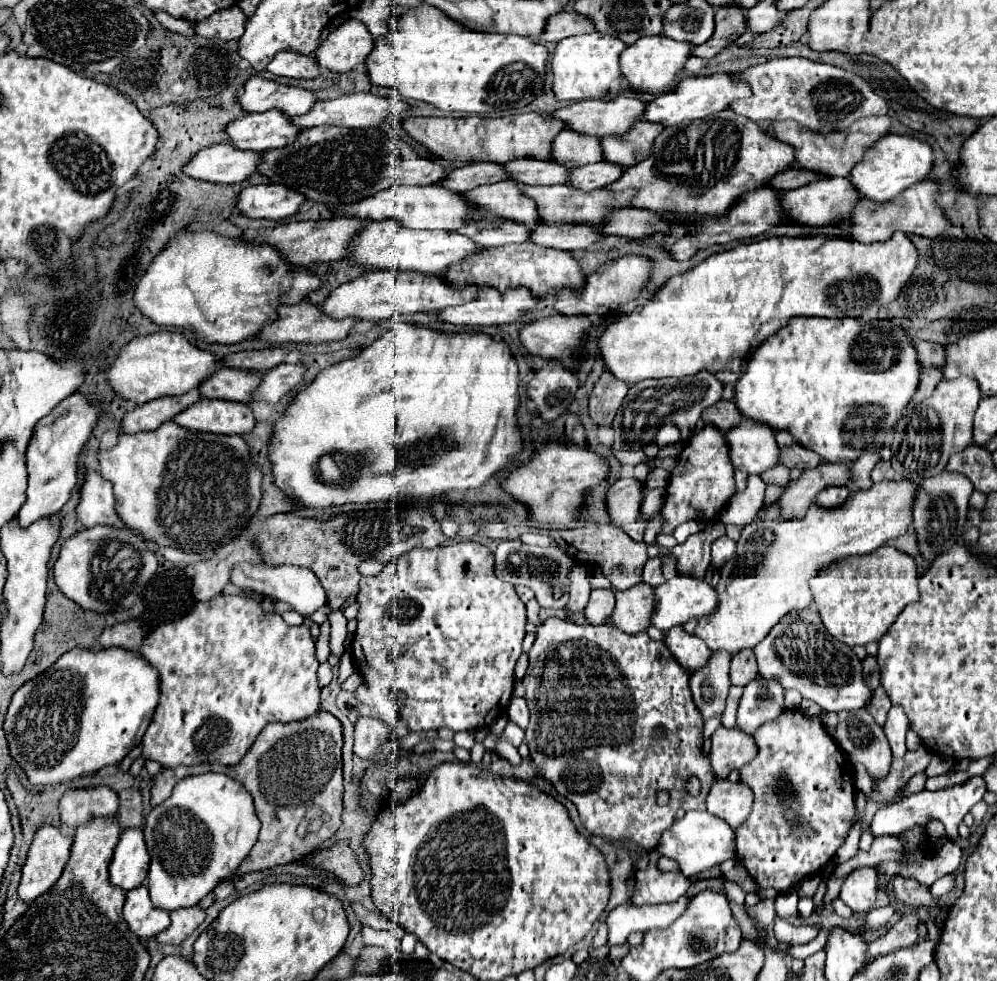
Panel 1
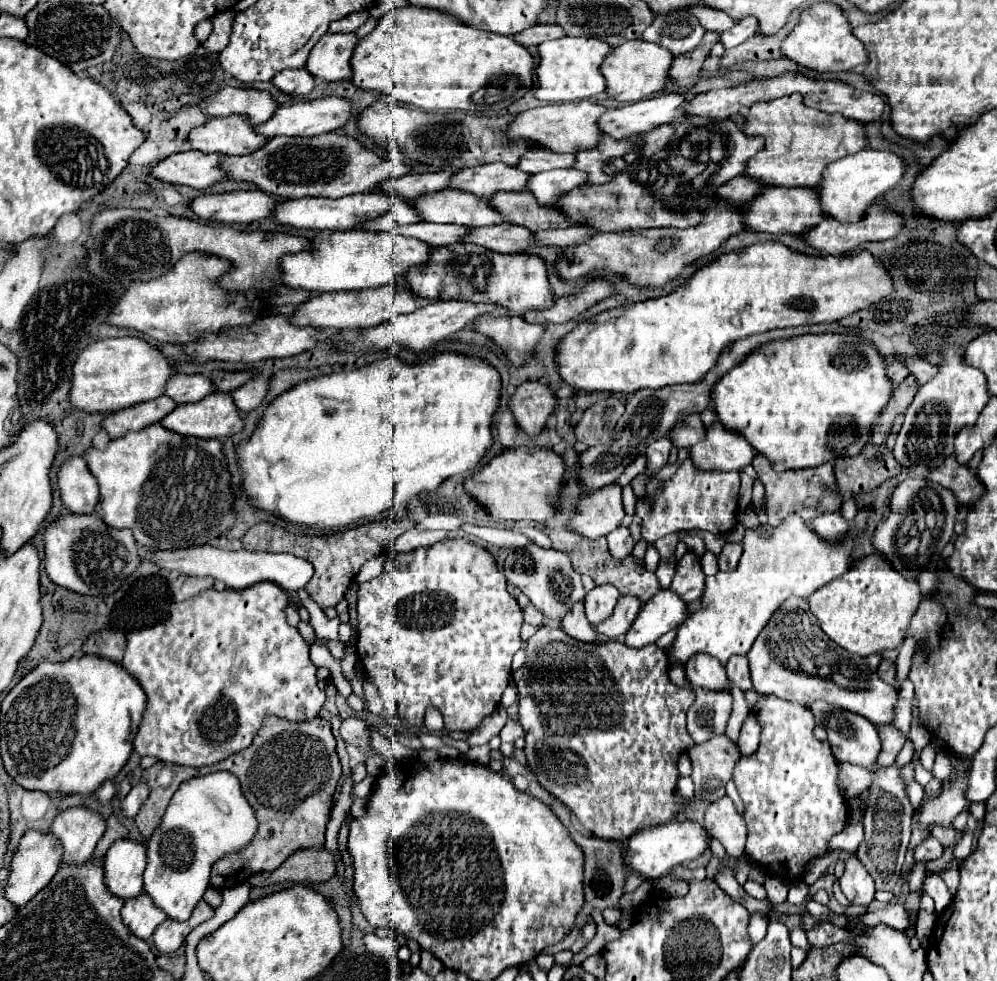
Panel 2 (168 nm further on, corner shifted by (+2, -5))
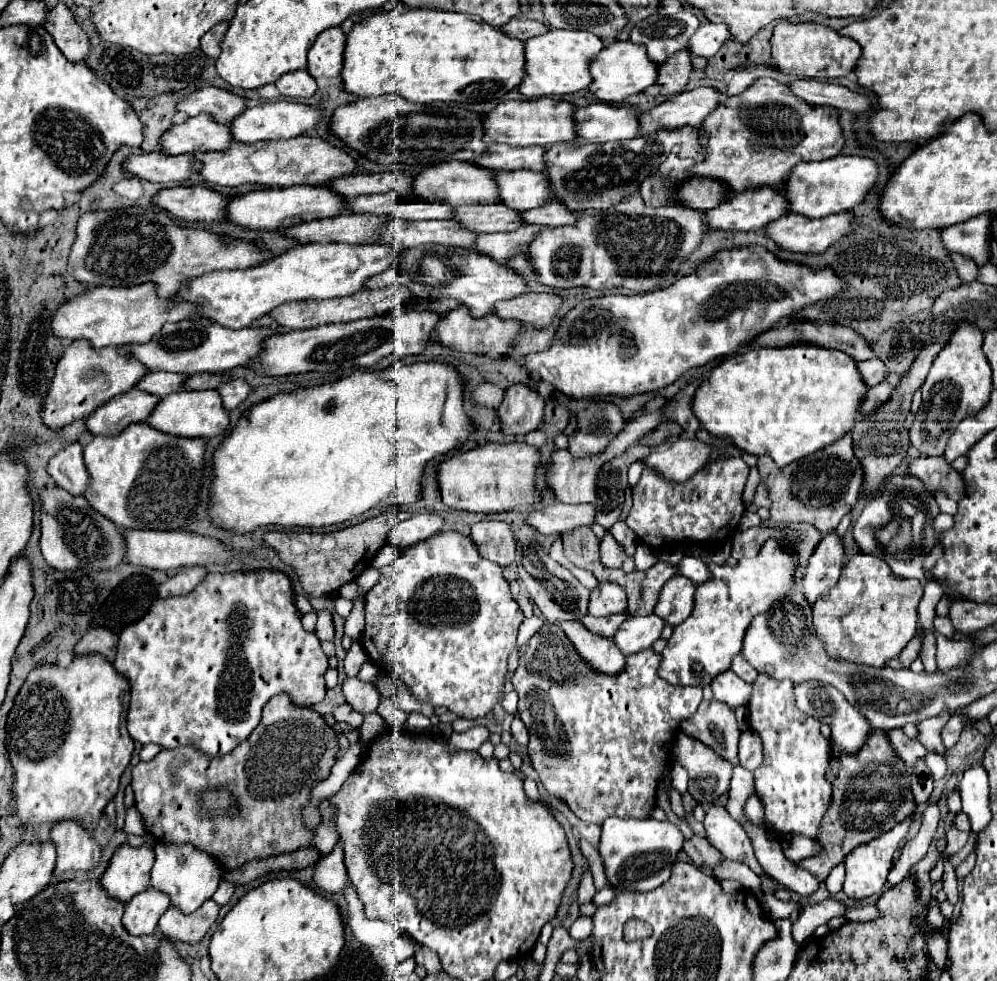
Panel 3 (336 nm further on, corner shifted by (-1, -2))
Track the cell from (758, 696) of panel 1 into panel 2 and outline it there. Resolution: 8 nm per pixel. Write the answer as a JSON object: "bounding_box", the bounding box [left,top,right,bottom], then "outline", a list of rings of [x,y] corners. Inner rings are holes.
{"bounding_box":[737,714,761,756],"outline":[[[749,714],[749,718],[745,720],[743,728],[741,728],[741,736],[737,740],[737,748],[741,752],[741,756],[751,756],[753,752],[757,752],[759,746],[759,734],[761,734],[761,726],[755,720],[753,714]]]}

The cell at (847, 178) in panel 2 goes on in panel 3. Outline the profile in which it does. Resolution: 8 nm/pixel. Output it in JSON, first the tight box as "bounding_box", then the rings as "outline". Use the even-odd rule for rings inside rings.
{"bounding_box":[786,155,878,217],"outline":[[[836,155],[824,161],[810,161],[800,163],[792,171],[792,177],[788,179],[786,197],[790,201],[790,211],[800,213],[806,217],[828,217],[834,213],[850,211],[856,205],[860,205],[872,185],[878,179],[878,163],[870,157],[858,157],[858,155]]]}

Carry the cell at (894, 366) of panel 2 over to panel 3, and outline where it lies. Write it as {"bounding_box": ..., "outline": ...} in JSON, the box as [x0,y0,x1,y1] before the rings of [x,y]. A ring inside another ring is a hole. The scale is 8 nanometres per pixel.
{"bounding_box":[858,359,888,387],"outline":[[[870,359],[870,361],[860,361],[858,369],[866,381],[868,387],[874,387],[878,383],[882,383],[888,375],[888,367],[880,361],[880,359]]]}

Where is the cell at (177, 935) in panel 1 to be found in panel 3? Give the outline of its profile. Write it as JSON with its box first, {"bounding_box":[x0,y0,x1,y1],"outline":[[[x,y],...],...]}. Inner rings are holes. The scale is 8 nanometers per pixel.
{"bounding_box":[158,899,220,943],"outline":[[[212,899],[204,901],[196,913],[184,915],[176,907],[170,907],[158,921],[158,929],[162,937],[170,941],[182,941],[182,943],[198,943],[210,925],[216,921],[220,911],[220,905]]]}

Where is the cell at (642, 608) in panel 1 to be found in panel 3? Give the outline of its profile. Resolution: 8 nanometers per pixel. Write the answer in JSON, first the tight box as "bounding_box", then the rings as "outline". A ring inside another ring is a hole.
{"bounding_box":[582,611,630,637],"outline":[[[622,611],[622,613],[616,613],[616,615],[608,615],[608,617],[582,617],[582,623],[586,625],[586,629],[590,629],[592,633],[596,635],[602,635],[602,637],[614,637],[614,633],[618,631],[618,627],[622,625],[622,621],[628,617],[630,613],[628,611]]]}

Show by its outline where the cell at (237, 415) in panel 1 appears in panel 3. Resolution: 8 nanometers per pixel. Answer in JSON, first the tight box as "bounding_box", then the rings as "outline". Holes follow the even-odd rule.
{"bounding_box":[148,391,230,439],"outline":[[[180,391],[172,397],[164,397],[160,405],[156,405],[152,415],[148,417],[148,425],[168,435],[176,435],[176,437],[210,439],[210,437],[222,435],[228,429],[230,419],[228,419],[228,413],[222,405],[218,391]]]}

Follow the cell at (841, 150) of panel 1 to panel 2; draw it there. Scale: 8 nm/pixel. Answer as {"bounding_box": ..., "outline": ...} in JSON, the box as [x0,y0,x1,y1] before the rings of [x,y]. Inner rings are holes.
{"bounding_box":[741,96,867,188],"outline":[[[799,96],[753,104],[745,116],[741,130],[747,136],[765,138],[765,148],[757,156],[749,158],[749,164],[745,166],[745,176],[763,182],[763,186],[815,188],[827,164],[867,146],[863,124],[845,120],[843,116],[817,112],[805,104],[799,104]]]}

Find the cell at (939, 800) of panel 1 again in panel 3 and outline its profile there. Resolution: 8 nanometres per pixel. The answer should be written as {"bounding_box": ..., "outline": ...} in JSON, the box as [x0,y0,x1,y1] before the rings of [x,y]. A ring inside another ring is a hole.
{"bounding_box":[782,837,824,861],"outline":[[[792,837],[792,841],[782,841],[782,849],[790,861],[802,861],[824,851],[824,847],[818,841],[808,837]]]}

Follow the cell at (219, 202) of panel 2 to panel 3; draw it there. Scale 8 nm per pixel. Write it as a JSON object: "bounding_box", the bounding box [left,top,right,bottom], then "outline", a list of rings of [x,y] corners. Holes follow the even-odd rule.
{"bounding_box":[156,187,228,221],"outline":[[[168,187],[156,195],[156,205],[184,221],[220,221],[226,217],[228,195],[208,187]]]}

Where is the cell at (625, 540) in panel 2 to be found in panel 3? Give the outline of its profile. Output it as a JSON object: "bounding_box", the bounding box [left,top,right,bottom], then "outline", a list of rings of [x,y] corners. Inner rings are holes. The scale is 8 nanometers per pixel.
{"bounding_box":[600,533,626,567],"outline":[[[606,533],[606,535],[602,537],[600,553],[602,553],[604,565],[608,565],[608,567],[622,567],[624,559],[626,559],[624,547],[622,547],[610,533]]]}

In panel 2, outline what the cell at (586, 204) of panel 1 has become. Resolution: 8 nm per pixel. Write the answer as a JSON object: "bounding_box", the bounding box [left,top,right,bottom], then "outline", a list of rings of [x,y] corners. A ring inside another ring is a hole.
{"bounding_box":[491,190,569,232],"outline":[[[527,190],[523,192],[497,192],[491,198],[491,206],[503,216],[505,222],[523,226],[531,232],[569,226],[569,218],[557,208],[539,206]]]}

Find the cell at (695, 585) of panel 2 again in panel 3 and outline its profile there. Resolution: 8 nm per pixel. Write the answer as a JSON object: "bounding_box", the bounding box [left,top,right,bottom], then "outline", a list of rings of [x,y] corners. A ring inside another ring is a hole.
{"bounding_box":[654,575,696,625],"outline":[[[674,575],[670,581],[666,581],[654,613],[664,617],[666,623],[678,625],[694,609],[694,589],[696,585],[690,579]]]}

